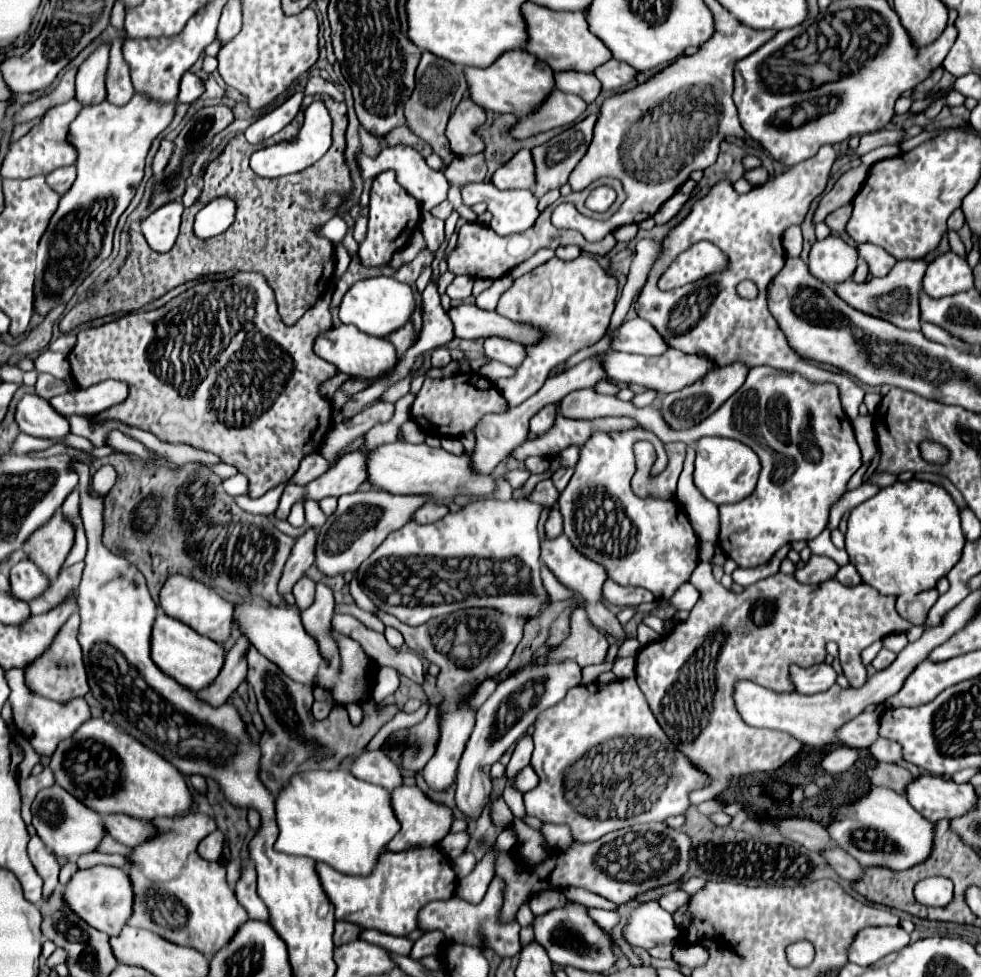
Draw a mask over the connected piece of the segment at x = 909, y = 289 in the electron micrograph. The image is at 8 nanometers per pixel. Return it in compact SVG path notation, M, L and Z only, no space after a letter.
M905 259L905 261L897 261L895 267L889 271L889 275L885 277L873 277L871 281L863 281L863 283L853 283L853 281L843 281L839 285L835 285L837 295L847 301L851 307L881 317L885 321L891 321L893 325L901 327L901 329L921 329L921 309L919 309L919 297L921 297L921 281L927 269L927 261L925 259Z

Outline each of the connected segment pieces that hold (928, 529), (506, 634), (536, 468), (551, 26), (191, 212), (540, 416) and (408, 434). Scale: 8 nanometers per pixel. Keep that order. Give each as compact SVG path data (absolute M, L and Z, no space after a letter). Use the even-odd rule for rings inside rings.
M911 479L883 487L875 497L857 505L849 515L845 543L865 583L883 595L903 595L933 589L959 561L965 535L953 497L939 485Z
M461 609L457 613L449 613L445 617L435 617L419 627L411 627L405 623L399 623L399 619L395 619L393 615L379 611L377 615L387 627L395 627L403 637L409 649L417 651L419 655L423 655L429 663L435 663L441 671L437 675L437 689L441 693L441 703L439 707L439 743L437 743L437 751L435 755L429 759L429 763L423 769L425 781L429 787L433 789L447 789L457 773L457 761L461 761L461 753L465 751L465 741L469 739L469 733L473 731L475 725L475 709L469 705L471 693L475 693L477 683L487 681L497 677L501 671L505 671L515 647L519 645L521 637L523 637L523 629L527 619L525 617L509 617L503 613L497 613L495 609Z
M527 457L525 465L531 473L541 473L549 467L549 459L545 459L545 457Z
M527 1L521 7L525 21L529 25L529 43L525 51L535 55L537 59L545 61L553 71L581 71L581 73L593 73L597 65L603 65L613 55L603 45L603 41L589 31L589 23L585 21L583 13L571 13L571 11L551 11L537 3Z
M321 95L305 97L305 103L311 103L315 99L323 99L333 119L333 145L329 153L325 153L325 157L317 161L317 165L311 165L309 169L287 177L263 179L249 167L253 145L247 143L243 135L233 137L219 153L219 157L205 167L205 187L199 199L183 211L181 233L173 249L167 253L153 251L139 227L131 227L129 235L133 251L129 253L125 267L107 283L107 293L111 295L111 299L95 299L93 295L81 301L69 315L59 321L61 331L69 333L69 329L85 321L111 313L137 311L153 299L163 297L177 285L225 271L259 271L263 277L267 277L269 287L275 291L275 301L283 323L295 325L299 317L317 301L317 297L323 295L335 271L335 245L313 233L317 225L323 225L339 213L339 209L325 209L325 195L339 193L345 199L353 189L351 169L345 161L347 107L345 103L337 103L331 97ZM215 197L233 199L237 203L237 217L225 233L209 239L199 239L193 233L195 215Z
M553 403L553 405L545 405L539 413L535 413L533 415L533 419L531 419L531 435L535 435L535 437L539 437L539 435L543 435L543 433L547 433L551 427L553 427L553 419L557 417L559 413L557 413L557 403Z
M413 421L403 423L401 431L403 431L403 437L405 437L407 443L423 443L425 441L425 431L417 423L413 423Z

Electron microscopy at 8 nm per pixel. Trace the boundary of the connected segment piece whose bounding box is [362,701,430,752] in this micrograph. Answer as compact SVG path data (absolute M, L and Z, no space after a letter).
M426 701L417 711L407 714L403 711L398 712L395 717L387 722L371 739L371 741L362 750L363 752L372 751L381 748L385 739L393 733L402 732L405 729L421 722L430 707L430 702Z

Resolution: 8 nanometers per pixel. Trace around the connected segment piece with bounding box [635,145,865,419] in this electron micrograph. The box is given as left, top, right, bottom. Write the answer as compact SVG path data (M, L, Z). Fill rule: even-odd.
M823 145L819 153L807 161L801 161L787 169L785 173L769 179L763 185L753 187L749 193L739 195L735 193L733 185L729 181L717 183L711 193L697 201L687 215L685 221L681 221L675 229L671 229L665 237L665 249L663 257L655 263L651 269L649 281L643 287L641 295L637 297L635 309L637 315L651 321L655 329L663 335L663 339L673 347L681 349L685 353L701 353L713 357L717 365L729 365L741 361L747 367L755 365L767 365L779 371L795 371L801 373L807 381L813 383L833 383L839 389L841 403L845 413L855 419L859 415L859 405L863 403L863 389L845 373L829 373L811 361L799 357L789 345L779 329L777 321L767 309L767 285L769 281L783 269L785 265L785 249L783 249L783 233L791 225L801 225L807 217L807 211L815 197L819 197L829 181L829 171L833 161L837 159L831 145ZM697 241L711 241L717 245L725 257L727 267L711 273L705 279L693 281L689 285L671 289L671 291L659 291L657 279L663 273L663 269L669 267L673 257L677 257L681 251L685 251L689 245ZM741 281L753 281L759 289L759 295L755 299L743 299L737 293L737 285ZM695 295L695 307L689 305L689 299ZM679 309L685 309L685 315L677 319L677 327L671 327L671 315Z

